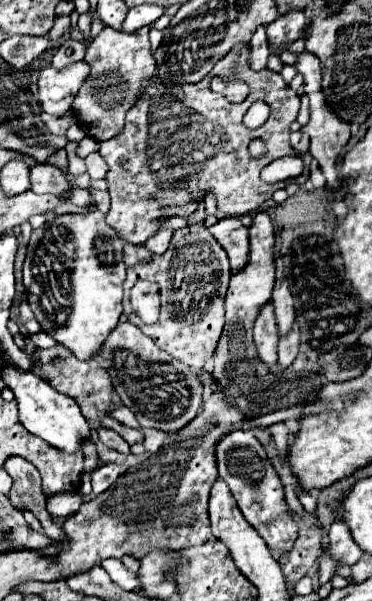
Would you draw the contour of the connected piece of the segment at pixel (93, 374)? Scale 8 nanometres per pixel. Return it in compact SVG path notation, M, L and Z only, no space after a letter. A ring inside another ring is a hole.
M56 344L54 348L46 348L46 350L40 348L40 350L36 350L36 352L34 352L34 360L36 360L38 368L40 368L40 376L44 376L46 382L52 384L58 392L72 396L72 398L76 400L76 404L80 406L80 410L82 410L82 414L84 414L84 418L86 418L88 422L94 422L94 424L98 424L98 426L104 426L104 428L110 428L110 430L118 432L130 446L144 440L144 436L142 436L140 430L128 428L128 426L124 426L124 424L118 422L118 420L114 420L114 418L110 416L110 404L112 404L114 390L112 390L112 382L110 382L108 372L98 364L96 358L92 358L92 360L76 360L76 356L72 356L72 352L68 352L68 348L64 348L62 344ZM54 356L64 358L66 364L64 364L64 370L62 370L62 372L60 372L60 370L54 370L54 368L48 364Z

